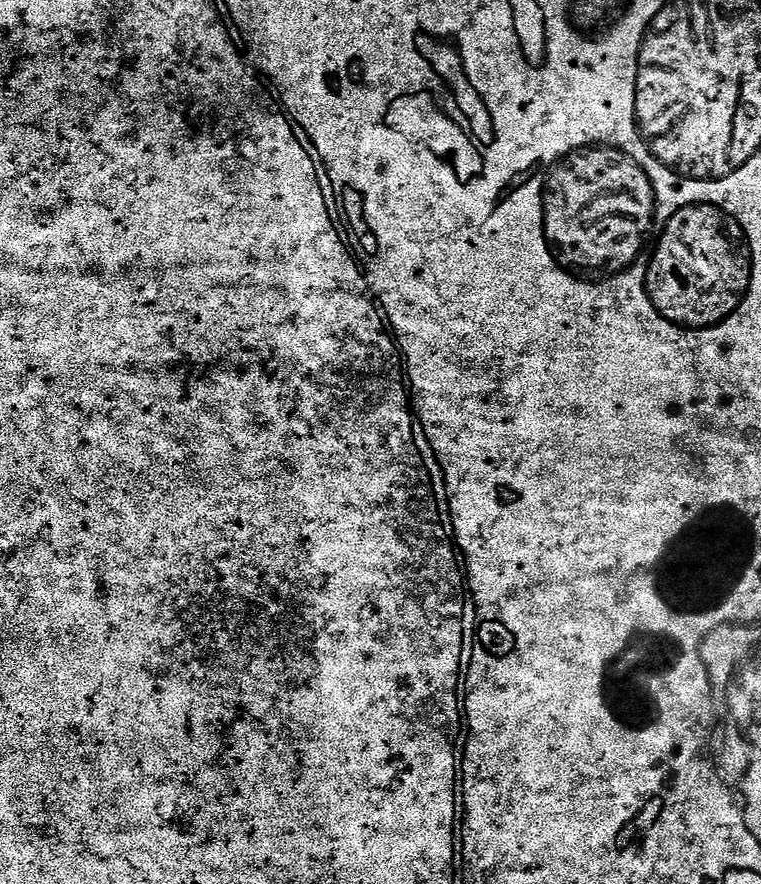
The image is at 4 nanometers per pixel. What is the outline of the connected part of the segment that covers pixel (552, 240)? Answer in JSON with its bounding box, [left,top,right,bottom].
[540,150,655,286]

